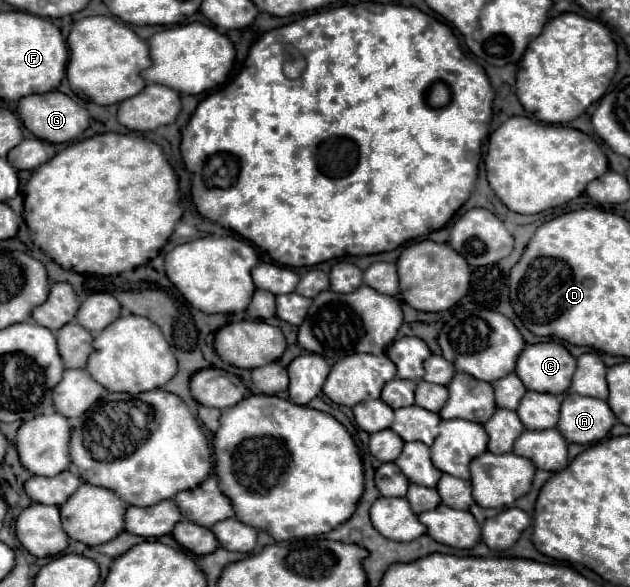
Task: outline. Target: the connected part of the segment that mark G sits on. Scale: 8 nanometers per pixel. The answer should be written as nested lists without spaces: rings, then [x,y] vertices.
[[[60,91],[22,97],[20,105],[18,105],[18,113],[20,113],[20,119],[22,119],[24,127],[28,131],[32,131],[38,139],[48,141],[48,143],[72,141],[78,135],[82,135],[88,129],[88,123],[90,123],[88,111],[84,107],[80,107],[76,101],[72,101],[68,95],[60,93]]]

